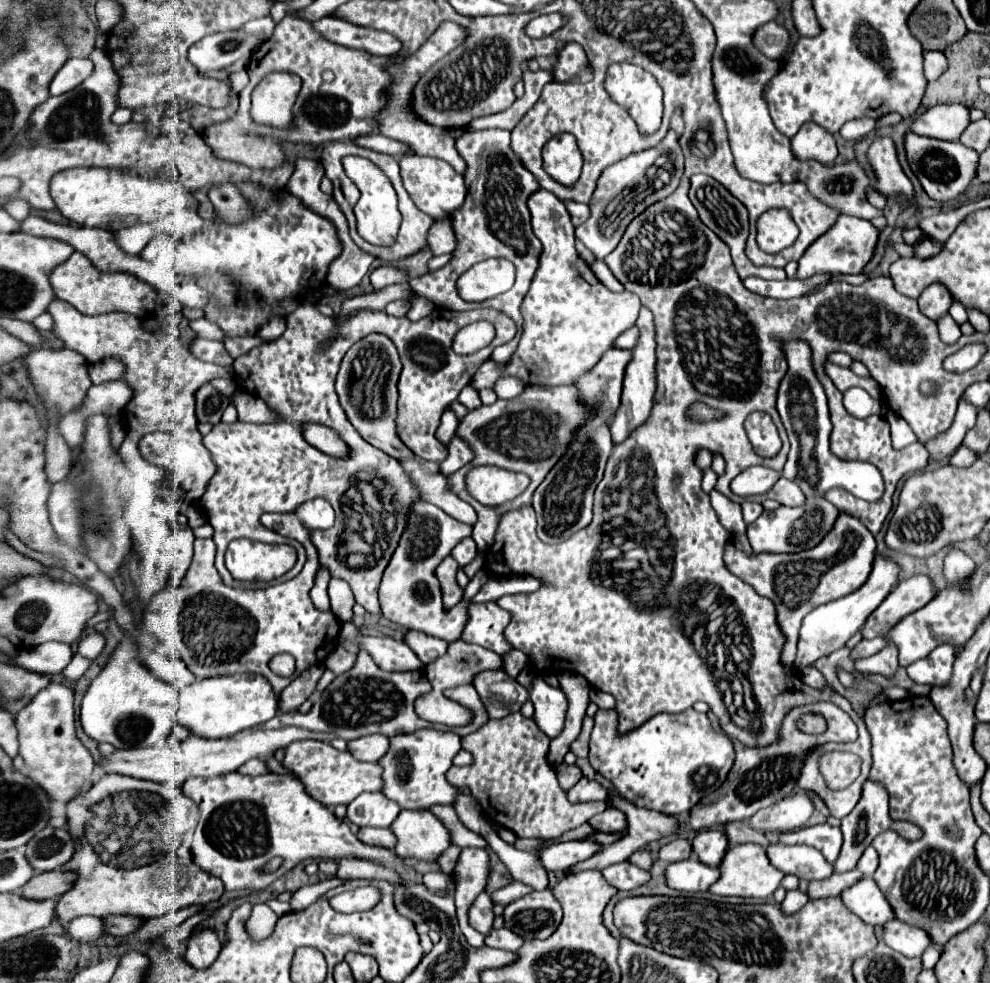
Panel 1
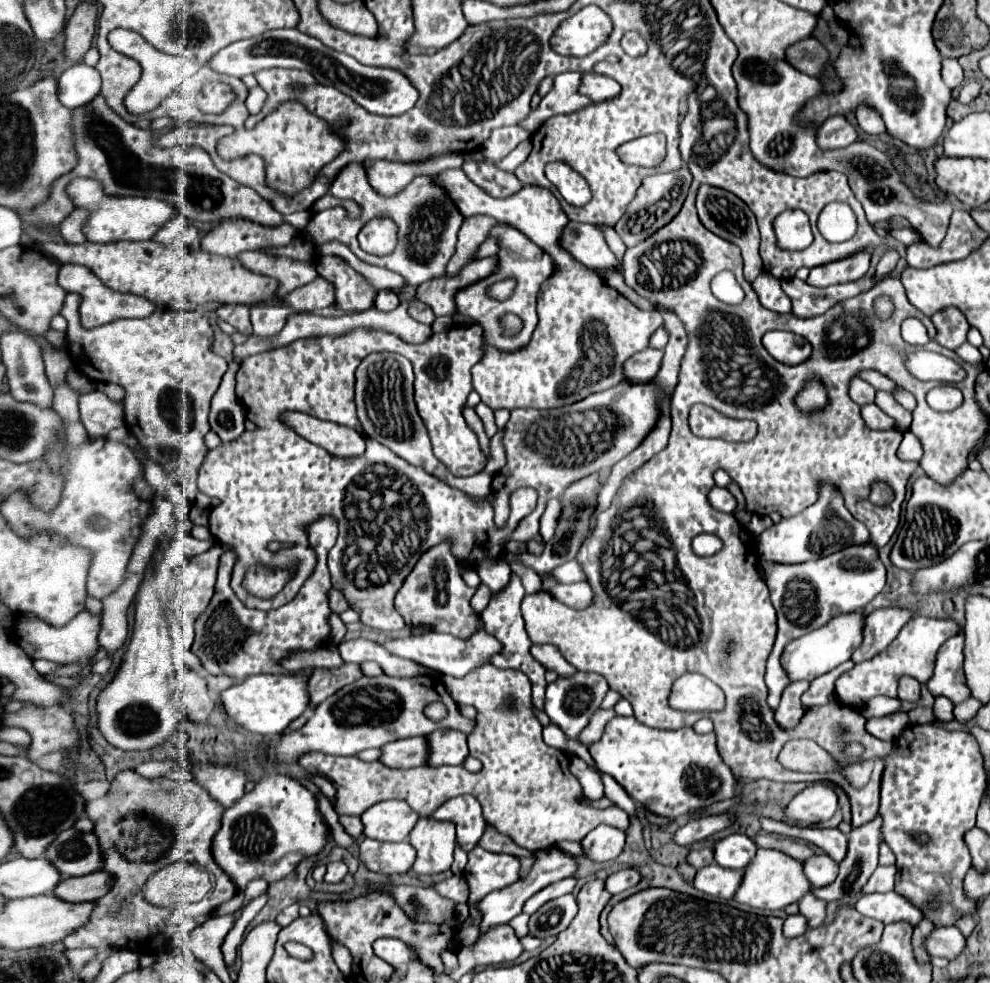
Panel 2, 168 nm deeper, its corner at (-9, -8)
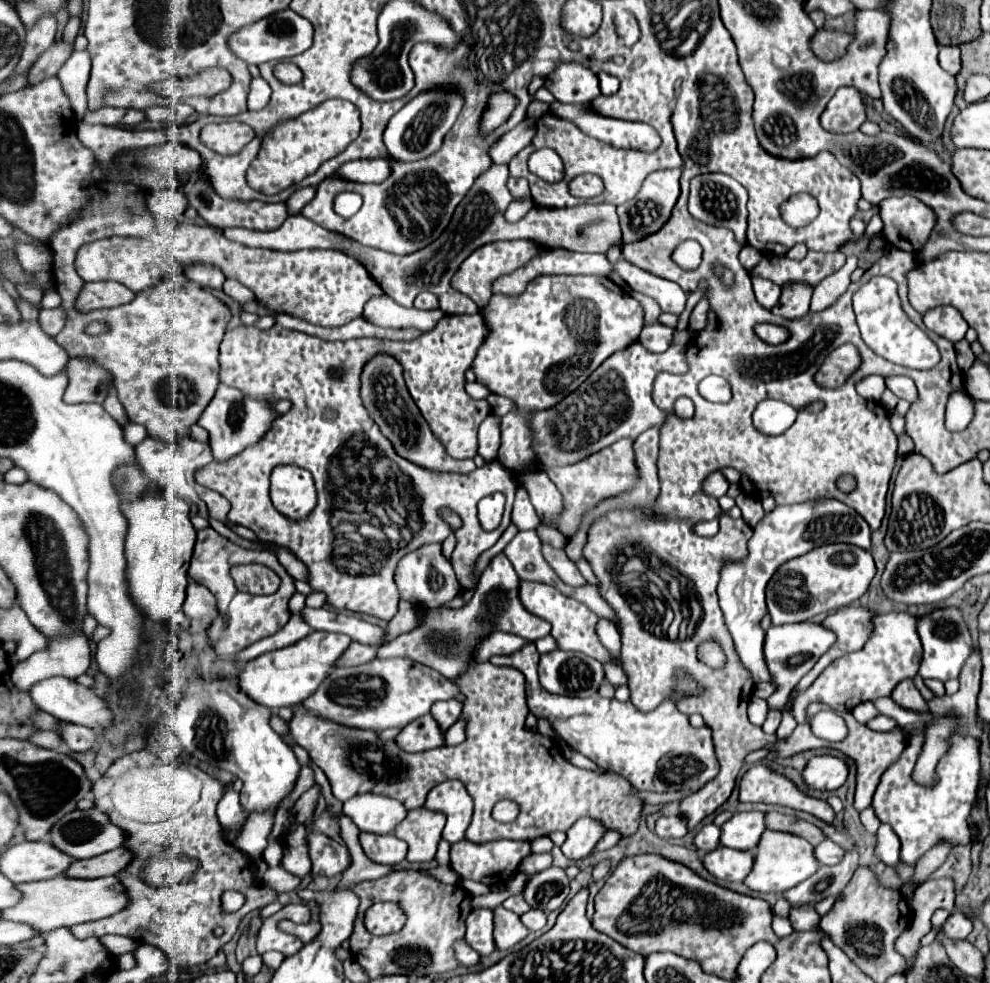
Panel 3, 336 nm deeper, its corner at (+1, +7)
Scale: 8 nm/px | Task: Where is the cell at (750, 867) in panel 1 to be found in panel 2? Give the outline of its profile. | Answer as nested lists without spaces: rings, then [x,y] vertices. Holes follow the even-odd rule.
[[[759,848],[753,862],[745,868],[745,880],[743,880],[741,888],[737,890],[735,900],[749,904],[753,908],[779,910],[793,902],[799,902],[809,890],[811,890],[811,882],[807,880],[805,872],[803,872],[803,862],[793,860],[791,856],[787,856],[779,850]]]

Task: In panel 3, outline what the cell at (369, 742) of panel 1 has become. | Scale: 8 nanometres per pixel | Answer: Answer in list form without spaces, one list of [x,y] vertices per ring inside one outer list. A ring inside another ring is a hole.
[[[427,715],[411,721],[411,725],[405,725],[401,733],[395,737],[395,743],[399,745],[399,749],[407,753],[419,753],[419,751],[441,747],[445,739],[435,719]]]

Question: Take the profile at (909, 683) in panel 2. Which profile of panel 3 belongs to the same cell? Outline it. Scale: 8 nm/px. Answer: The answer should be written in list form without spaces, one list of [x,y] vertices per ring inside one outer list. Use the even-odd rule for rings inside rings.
[[[913,679],[901,681],[901,683],[893,689],[891,697],[893,697],[895,703],[899,703],[899,705],[905,707],[905,709],[913,709],[913,711],[923,711],[923,709],[927,709],[927,703],[925,703],[925,699],[921,697],[921,693],[915,689]]]

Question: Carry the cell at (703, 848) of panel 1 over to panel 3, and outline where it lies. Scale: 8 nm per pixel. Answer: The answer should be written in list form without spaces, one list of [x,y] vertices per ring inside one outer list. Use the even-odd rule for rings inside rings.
[[[757,811],[735,813],[727,823],[721,825],[721,839],[719,839],[721,845],[739,849],[739,851],[755,849],[765,829],[763,821],[765,821],[765,815]]]

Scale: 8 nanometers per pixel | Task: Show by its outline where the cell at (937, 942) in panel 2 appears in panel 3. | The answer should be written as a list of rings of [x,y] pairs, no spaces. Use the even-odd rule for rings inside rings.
[[[963,913],[949,915],[949,919],[941,927],[941,931],[947,939],[965,939],[971,933],[971,929],[973,929],[973,925]]]

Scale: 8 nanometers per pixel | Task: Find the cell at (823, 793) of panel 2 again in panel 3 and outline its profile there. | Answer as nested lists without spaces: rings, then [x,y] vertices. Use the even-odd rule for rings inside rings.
[[[817,755],[803,769],[803,781],[815,791],[835,791],[847,779],[847,765],[833,755]]]

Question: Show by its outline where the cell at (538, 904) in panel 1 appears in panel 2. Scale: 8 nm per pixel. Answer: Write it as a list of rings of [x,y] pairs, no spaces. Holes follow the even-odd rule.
[[[573,894],[549,900],[547,904],[541,906],[539,912],[535,912],[529,920],[529,934],[537,936],[537,938],[549,938],[549,936],[557,936],[559,932],[563,932],[571,920],[577,914],[577,902],[573,898]]]

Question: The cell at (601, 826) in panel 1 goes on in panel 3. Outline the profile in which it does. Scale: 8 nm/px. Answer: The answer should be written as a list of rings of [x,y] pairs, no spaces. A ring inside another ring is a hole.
[[[581,817],[581,821],[575,821],[575,825],[571,825],[567,831],[567,839],[561,845],[561,851],[567,859],[583,859],[595,849],[603,835],[603,823],[593,821],[593,817]]]

